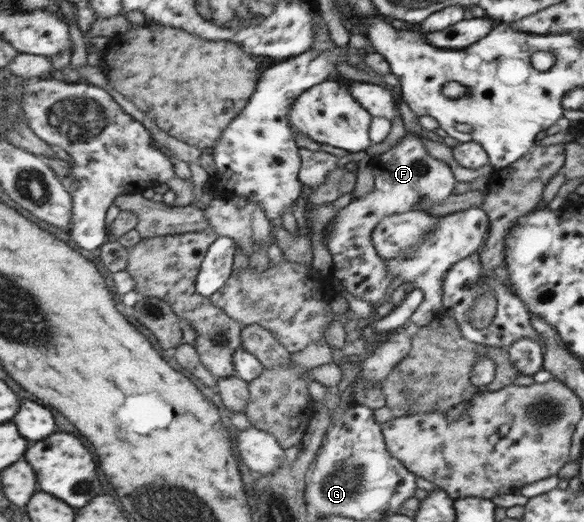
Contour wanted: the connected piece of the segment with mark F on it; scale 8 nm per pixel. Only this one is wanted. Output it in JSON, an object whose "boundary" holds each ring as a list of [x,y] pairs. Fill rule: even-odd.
{"boundary":[[[405,132],[405,135],[395,145],[380,153],[372,163],[373,190],[359,198],[353,198],[347,206],[335,213],[333,228],[327,234],[325,245],[331,255],[331,268],[328,277],[339,279],[347,293],[360,297],[373,312],[376,307],[387,300],[387,296],[394,287],[391,285],[392,277],[389,276],[392,271],[389,271],[388,265],[386,265],[384,259],[381,259],[377,249],[372,244],[373,231],[385,217],[396,216],[399,213],[413,210],[417,211],[415,205],[418,203],[426,202],[437,205],[446,201],[453,191],[455,179],[451,170],[449,170],[449,166],[441,160],[429,157],[425,147],[423,147],[423,141],[418,136],[411,135],[411,132]]]}

